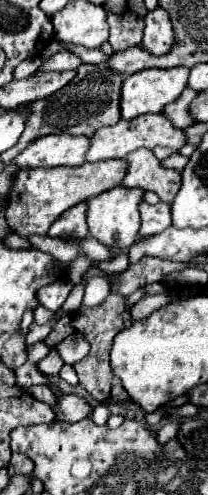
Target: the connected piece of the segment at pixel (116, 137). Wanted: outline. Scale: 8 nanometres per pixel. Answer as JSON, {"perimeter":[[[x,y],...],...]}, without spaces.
{"perimeter":[[[145,114],[133,120],[119,120],[115,126],[97,130],[91,136],[91,148],[87,152],[87,162],[99,162],[109,158],[125,158],[129,152],[139,148],[149,148],[159,160],[165,160],[173,152],[179,152],[187,144],[187,134],[181,128],[173,128],[169,118],[163,114]]]}

